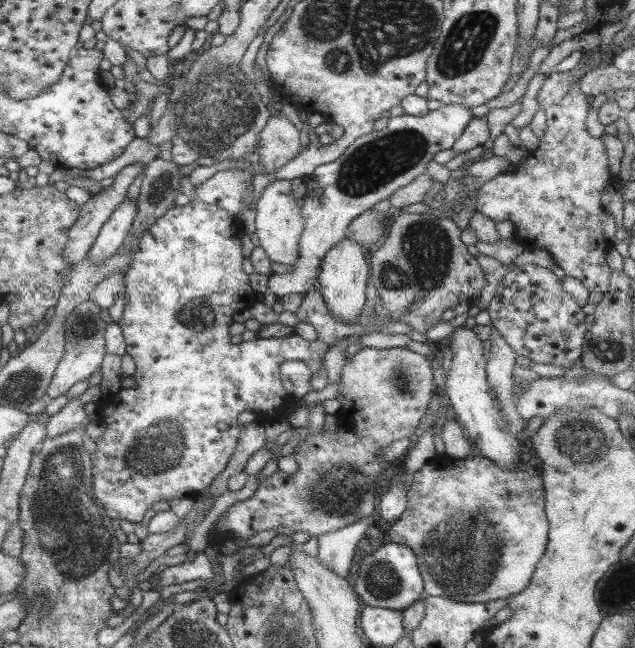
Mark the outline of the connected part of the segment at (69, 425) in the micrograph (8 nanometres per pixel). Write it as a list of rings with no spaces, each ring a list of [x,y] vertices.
[[[90,386],[83,394],[68,401],[58,413],[48,416],[45,423],[47,438],[60,436],[60,434],[66,434],[78,426],[87,425],[90,419],[84,413],[84,406],[88,402],[96,404],[101,396],[99,386]]]

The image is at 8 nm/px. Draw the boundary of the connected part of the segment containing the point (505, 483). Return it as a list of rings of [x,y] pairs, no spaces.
[[[474,453],[466,459],[455,459],[448,455],[435,454],[420,470],[413,473],[413,482],[408,488],[408,504],[400,520],[396,520],[388,526],[388,535],[391,542],[407,545],[415,551],[419,561],[419,569],[422,570],[424,588],[423,597],[428,596],[444,597],[460,603],[488,603],[499,599],[508,599],[509,597],[521,594],[526,587],[531,584],[532,576],[535,575],[535,569],[539,565],[539,560],[547,552],[547,544],[550,542],[550,521],[547,514],[544,514],[544,488],[540,476],[528,470],[502,469],[494,461],[479,453]]]

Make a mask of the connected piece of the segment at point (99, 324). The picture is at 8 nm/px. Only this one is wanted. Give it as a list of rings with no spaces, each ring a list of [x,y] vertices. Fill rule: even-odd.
[[[84,300],[66,316],[64,329],[66,329],[66,346],[64,356],[58,363],[56,373],[46,392],[49,399],[58,398],[70,388],[76,388],[78,382],[86,381],[96,372],[101,372],[106,352],[105,334],[108,323],[101,318],[101,306],[94,300]]]

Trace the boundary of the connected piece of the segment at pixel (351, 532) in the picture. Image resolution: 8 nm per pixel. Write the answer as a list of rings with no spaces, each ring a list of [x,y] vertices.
[[[371,518],[358,520],[354,524],[326,532],[318,536],[318,557],[325,567],[347,579],[349,577],[356,546],[364,538],[366,529],[371,523]]]

